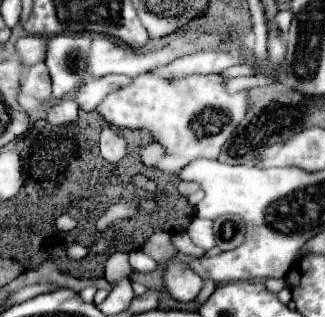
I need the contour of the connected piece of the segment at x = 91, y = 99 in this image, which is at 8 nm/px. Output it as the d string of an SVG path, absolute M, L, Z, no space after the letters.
M108 74L102 78L90 78L84 82L84 86L80 86L80 90L76 90L76 104L90 112L94 110L108 94L120 90L122 86L128 86L132 82L132 78L128 76L116 76L116 74Z

